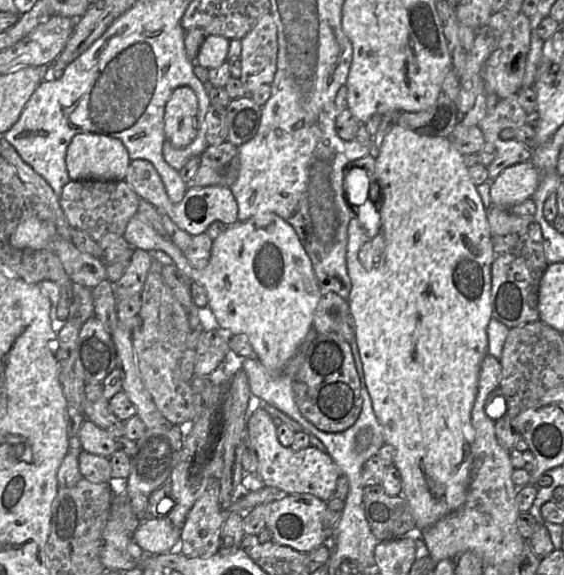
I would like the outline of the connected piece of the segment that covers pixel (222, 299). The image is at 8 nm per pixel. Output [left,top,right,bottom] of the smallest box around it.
[123,213,320,373]

